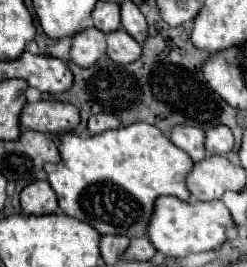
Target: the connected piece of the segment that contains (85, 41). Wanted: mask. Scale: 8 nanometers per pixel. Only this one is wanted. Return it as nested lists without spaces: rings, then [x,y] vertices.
[[[89,27],[77,33],[77,37],[73,37],[69,59],[79,67],[91,67],[97,61],[103,61],[105,57],[107,57],[105,33],[101,33],[97,27]]]

